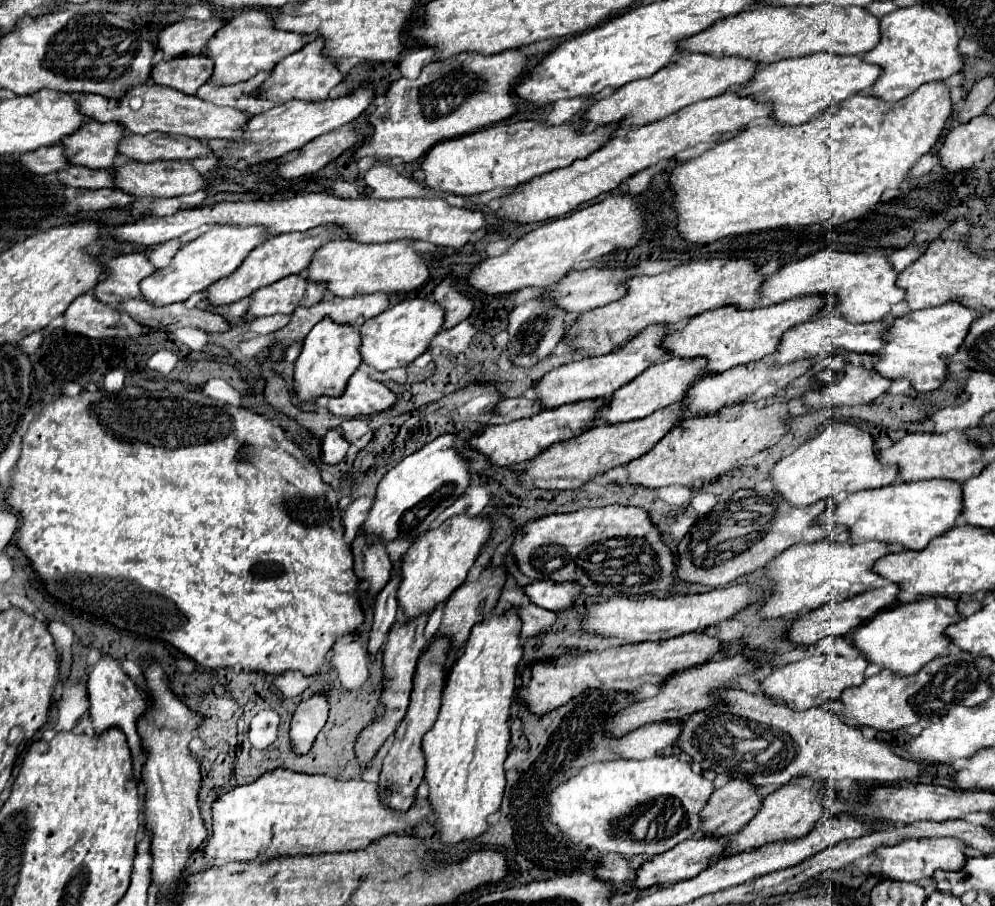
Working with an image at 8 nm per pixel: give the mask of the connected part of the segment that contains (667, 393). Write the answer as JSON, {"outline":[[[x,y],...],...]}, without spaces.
{"outline":[[[668,358],[660,364],[654,364],[648,370],[644,370],[640,376],[636,376],[632,382],[628,382],[620,390],[616,390],[612,394],[608,406],[602,408],[602,412],[598,416],[616,424],[616,422],[646,418],[664,406],[676,404],[676,402],[684,400],[684,396],[688,394],[688,390],[692,388],[692,384],[696,380],[706,376],[706,364],[708,364],[706,358]]]}

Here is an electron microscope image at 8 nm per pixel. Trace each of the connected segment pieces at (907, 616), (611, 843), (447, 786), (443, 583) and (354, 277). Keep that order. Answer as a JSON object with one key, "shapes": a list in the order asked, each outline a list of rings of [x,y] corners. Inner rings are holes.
{"shapes":[[[[930,596],[878,612],[878,616],[868,620],[852,634],[852,640],[870,662],[876,662],[896,674],[910,676],[948,650],[952,640],[950,636],[946,636],[944,630],[960,618],[962,614],[956,600],[944,596]]],[[[654,756],[650,760],[610,760],[602,764],[590,764],[560,784],[550,794],[550,820],[558,824],[560,832],[566,838],[596,848],[598,852],[618,852],[626,858],[636,854],[656,856],[666,850],[672,850],[676,844],[694,838],[700,832],[702,808],[714,792],[714,784],[704,778],[702,772],[696,772],[690,762],[682,762],[676,756]],[[634,828],[646,828],[642,840],[632,836]]],[[[494,610],[480,624],[474,624],[468,640],[462,644],[458,658],[454,660],[446,686],[442,708],[434,728],[424,736],[422,750],[426,754],[426,780],[430,786],[430,802],[434,806],[434,818],[438,820],[440,836],[444,842],[456,844],[464,838],[476,838],[486,832],[488,814],[500,808],[504,792],[504,760],[508,756],[510,744],[510,704],[516,690],[516,666],[522,660],[524,648],[520,642],[522,618],[516,610]]],[[[466,512],[444,520],[438,528],[422,534],[402,558],[402,584],[398,590],[398,604],[406,618],[430,612],[438,602],[446,600],[474,566],[482,546],[492,534],[490,516],[470,516]]],[[[352,238],[328,242],[316,252],[308,266],[308,278],[312,282],[326,282],[328,290],[336,296],[356,296],[374,292],[412,292],[420,288],[430,276],[426,260],[412,246],[412,240],[366,244]]]]}

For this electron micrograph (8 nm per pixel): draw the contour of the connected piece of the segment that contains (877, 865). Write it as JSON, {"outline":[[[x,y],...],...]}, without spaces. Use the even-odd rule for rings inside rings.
{"outline":[[[926,838],[926,840],[904,840],[902,844],[878,848],[876,860],[870,866],[872,874],[886,874],[892,880],[902,882],[920,882],[922,878],[934,876],[938,870],[960,870],[964,868],[968,854],[966,844],[962,840],[954,838]]]}

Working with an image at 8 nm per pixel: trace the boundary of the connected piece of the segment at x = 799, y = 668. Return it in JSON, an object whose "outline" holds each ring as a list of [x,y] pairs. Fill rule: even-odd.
{"outline":[[[834,654],[810,656],[804,660],[774,668],[760,682],[760,688],[764,694],[790,704],[792,708],[808,710],[814,706],[822,706],[828,700],[838,700],[842,692],[850,686],[860,686],[864,682],[866,666],[868,666],[868,660],[864,656],[858,656],[858,658],[844,658],[844,656],[834,656]]]}

